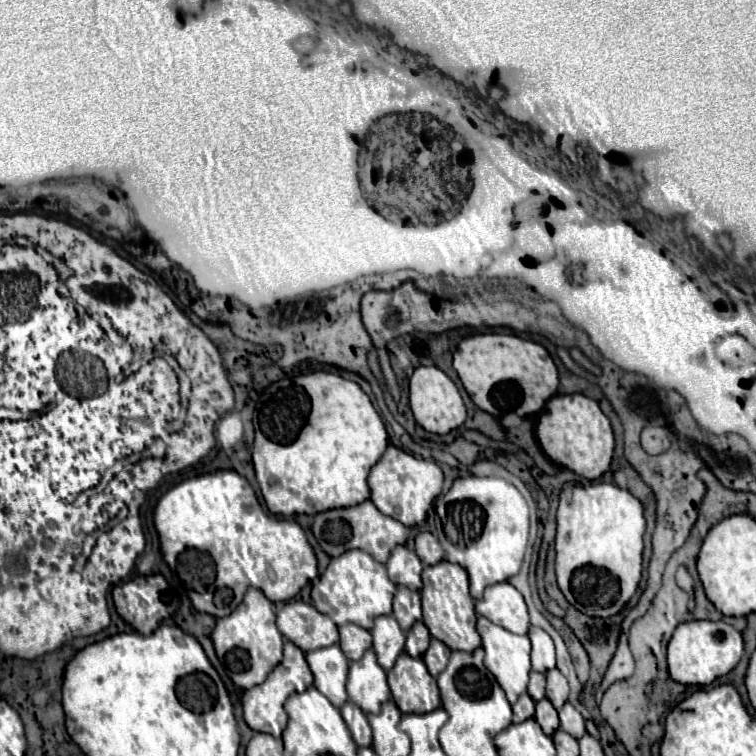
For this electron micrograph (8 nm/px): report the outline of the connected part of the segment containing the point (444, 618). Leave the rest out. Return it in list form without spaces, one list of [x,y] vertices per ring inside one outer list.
[[[447,560],[425,566],[423,568],[423,588],[421,588],[421,600],[423,600],[423,622],[429,628],[431,636],[447,644],[451,650],[461,652],[475,652],[475,648],[481,646],[481,636],[475,630],[475,600],[469,594],[469,574],[463,566],[451,564]]]

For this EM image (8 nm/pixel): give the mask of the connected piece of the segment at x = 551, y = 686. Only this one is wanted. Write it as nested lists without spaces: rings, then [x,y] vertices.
[[[553,668],[551,672],[547,672],[547,698],[551,700],[551,704],[559,710],[567,698],[569,698],[569,684],[565,680],[565,676]]]

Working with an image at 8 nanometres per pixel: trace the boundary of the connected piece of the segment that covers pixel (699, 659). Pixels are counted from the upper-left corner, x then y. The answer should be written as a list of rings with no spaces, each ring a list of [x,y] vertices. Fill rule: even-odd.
[[[691,620],[679,624],[667,648],[671,678],[679,684],[697,684],[697,686],[709,686],[713,680],[729,674],[737,666],[741,656],[743,656],[741,632],[725,622],[709,622],[709,620]]]

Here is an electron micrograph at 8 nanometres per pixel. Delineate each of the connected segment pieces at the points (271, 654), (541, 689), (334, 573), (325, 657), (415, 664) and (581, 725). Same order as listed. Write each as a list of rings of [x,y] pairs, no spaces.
[[[249,588],[235,612],[217,620],[211,634],[219,660],[227,666],[229,678],[243,690],[261,684],[283,658],[283,636],[275,624],[273,602],[259,588]]]
[[[531,672],[531,680],[529,680],[529,688],[527,688],[529,696],[537,702],[545,698],[545,674],[539,672]]]
[[[349,550],[339,558],[331,558],[331,564],[327,566],[325,574],[311,590],[311,600],[313,600],[313,606],[319,612],[327,614],[337,626],[353,622],[353,624],[359,624],[361,628],[371,630],[373,622],[379,616],[391,614],[391,602],[395,592],[397,592],[397,586],[389,580],[383,564],[375,562],[363,550]]]
[[[337,644],[307,652],[307,664],[315,676],[315,688],[323,692],[337,708],[347,702],[349,660]]]
[[[403,652],[387,672],[387,682],[393,700],[403,714],[427,714],[441,706],[439,686],[427,672],[425,662],[407,656],[407,652]]]
[[[569,702],[559,710],[559,720],[561,720],[561,728],[569,732],[573,738],[579,740],[585,734],[585,720]]]

